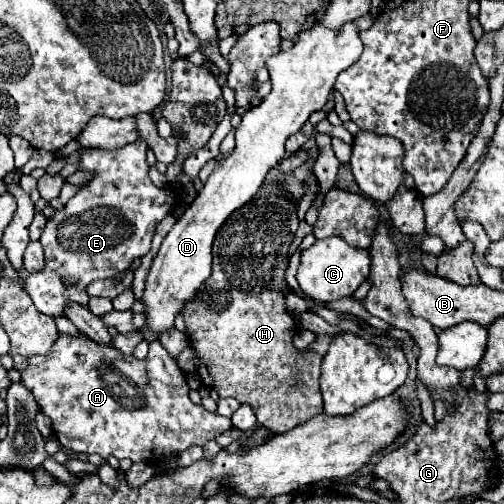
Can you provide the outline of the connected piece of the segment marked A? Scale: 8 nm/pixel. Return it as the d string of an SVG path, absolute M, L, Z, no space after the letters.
M59 335L49 355L29 357L27 369L21 371L21 383L35 395L41 413L51 419L53 435L65 449L85 455L97 453L103 459L115 455L119 459L157 463L163 453L171 455L185 451L189 445L203 445L233 427L229 417L209 413L189 399L191 389L177 361L169 357L159 341L151 341L149 355L139 361L133 355L119 353L111 345L99 345L87 335Z

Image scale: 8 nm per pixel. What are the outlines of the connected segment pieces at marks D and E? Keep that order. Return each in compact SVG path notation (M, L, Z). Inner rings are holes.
M347 23L341 29L313 25L299 33L297 43L289 51L281 51L267 61L273 83L271 93L261 99L255 109L245 111L235 133L235 149L213 169L195 201L171 227L151 263L141 301L145 303L147 327L155 337L161 337L175 327L175 317L211 275L211 247L219 227L233 211L255 197L267 171L285 157L285 141L305 125L313 111L323 109L337 75L355 63L361 51L363 43L359 39L359 29L353 23Z
M141 139L111 151L81 147L77 153L79 171L91 173L93 179L67 201L63 213L47 221L39 239L45 249L45 267L25 279L25 291L35 307L49 317L61 315L67 301L87 305L89 295L85 287L91 281L113 279L127 271L135 257L149 253L155 227L163 217L173 213L179 201L173 187L157 187L149 179L149 165L141 149ZM67 281L73 281L73 285L67 285Z

